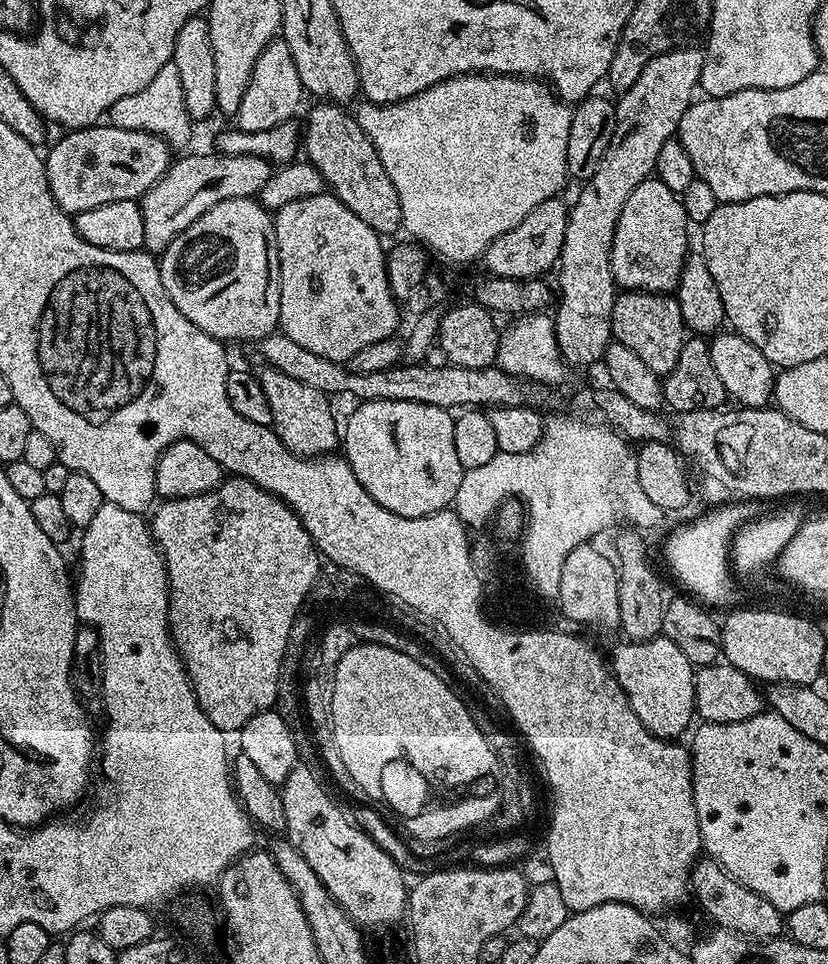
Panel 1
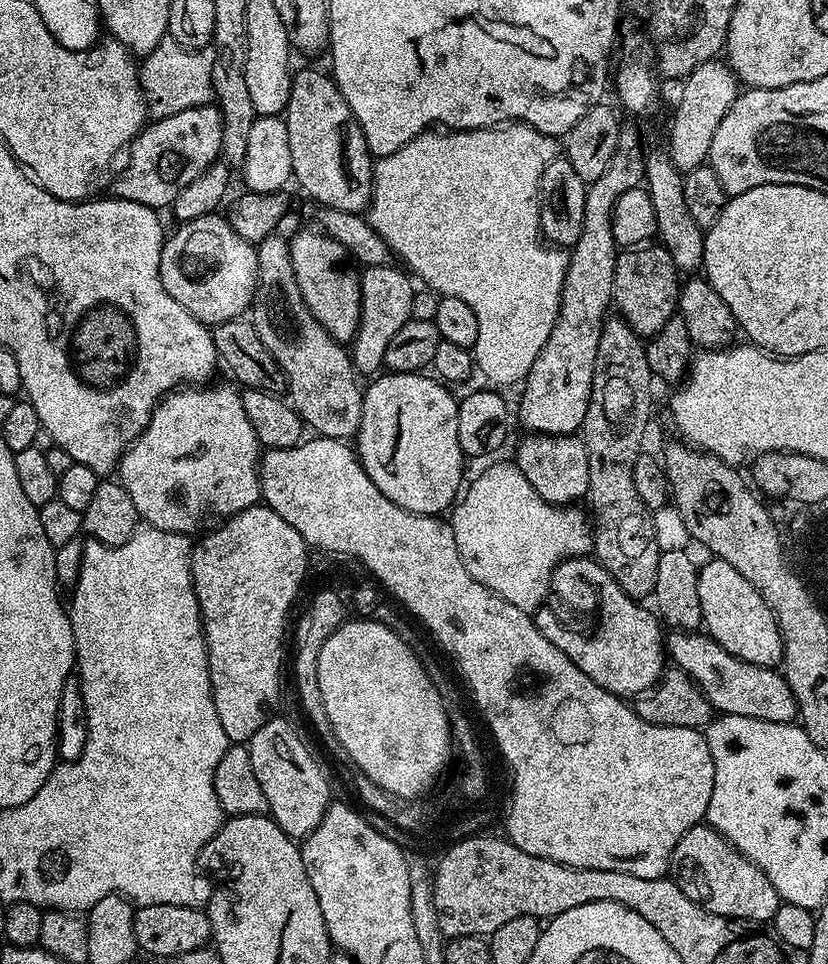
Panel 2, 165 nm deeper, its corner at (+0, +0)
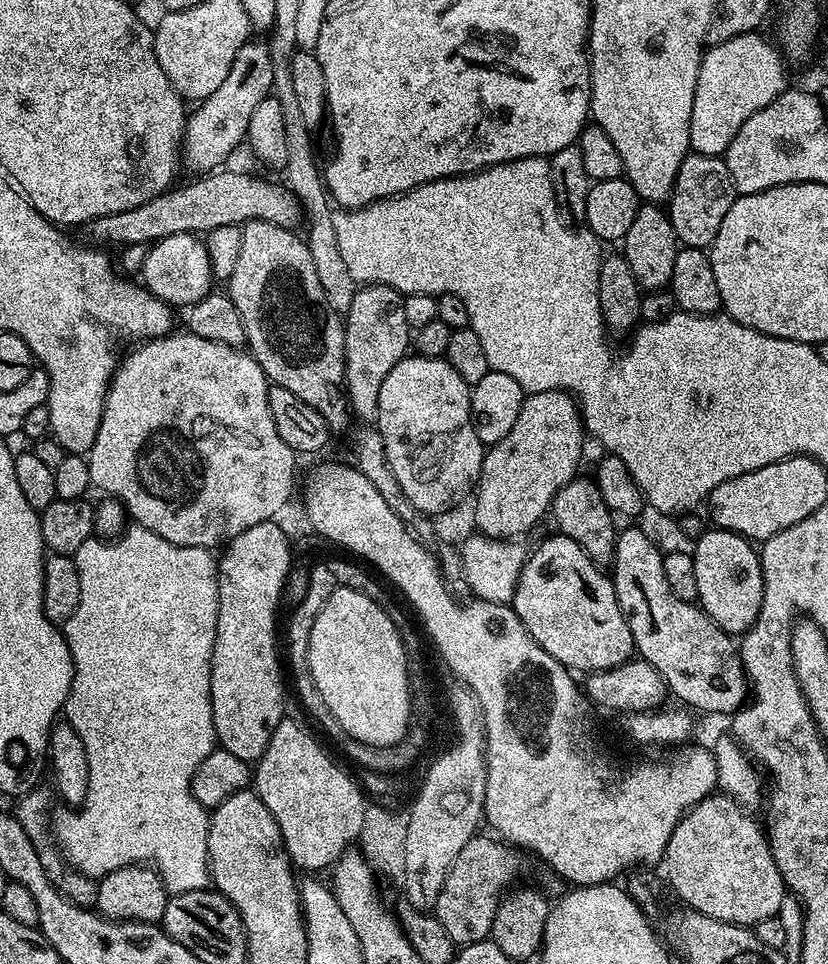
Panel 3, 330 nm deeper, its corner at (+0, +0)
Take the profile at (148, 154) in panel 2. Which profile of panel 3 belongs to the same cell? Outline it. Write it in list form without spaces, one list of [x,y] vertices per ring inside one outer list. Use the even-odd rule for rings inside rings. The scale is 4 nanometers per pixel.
[[[260,38],[249,39],[247,44],[238,50],[234,58],[234,66],[230,66],[230,74],[214,94],[199,101],[196,108],[191,109],[184,125],[184,142],[182,145],[182,164],[186,169],[196,172],[192,174],[207,174],[219,169],[220,164],[239,144],[245,143],[248,127],[250,126],[250,114],[258,102],[266,99],[272,90],[274,82],[274,67],[271,62],[271,50],[269,45]]]

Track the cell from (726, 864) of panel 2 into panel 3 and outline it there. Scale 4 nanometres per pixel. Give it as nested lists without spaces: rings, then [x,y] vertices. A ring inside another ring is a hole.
[[[713,794],[698,803],[674,826],[670,842],[664,851],[662,869],[668,875],[668,884],[685,900],[687,907],[722,922],[755,926],[771,916],[780,916],[786,889],[784,879],[774,862],[763,827],[747,816],[745,805],[727,794]]]

